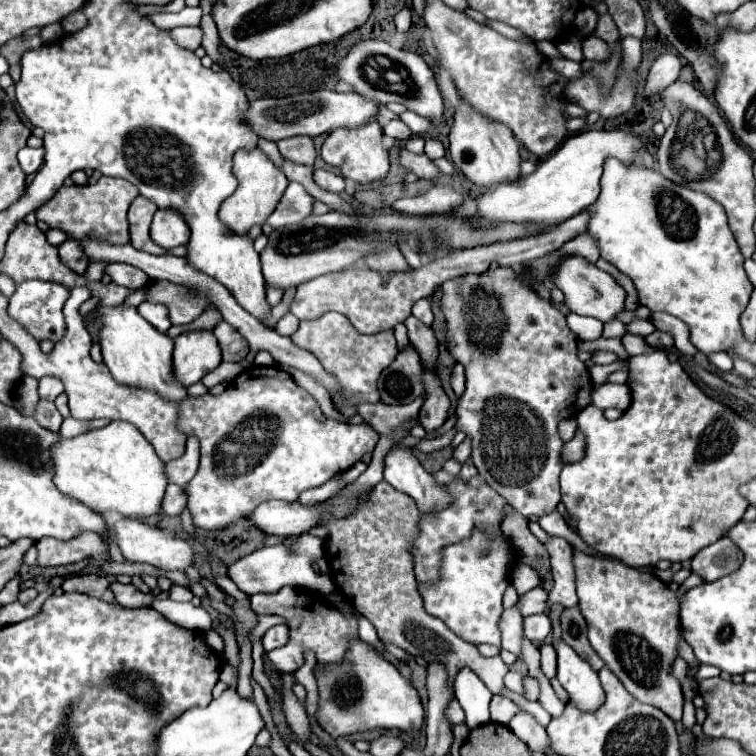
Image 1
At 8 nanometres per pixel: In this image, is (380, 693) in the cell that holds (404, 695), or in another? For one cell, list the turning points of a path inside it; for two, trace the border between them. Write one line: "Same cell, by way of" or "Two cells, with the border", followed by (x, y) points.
Same cell, by way of (392, 695)

